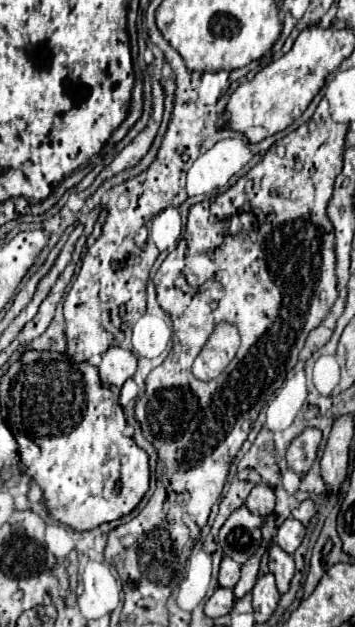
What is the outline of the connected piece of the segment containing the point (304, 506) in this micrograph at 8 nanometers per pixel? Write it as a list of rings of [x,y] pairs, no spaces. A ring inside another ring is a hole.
[[[305,499],[299,507],[295,507],[293,509],[293,517],[295,519],[299,519],[305,527],[309,525],[309,519],[315,515],[315,503],[311,501],[311,499]]]

